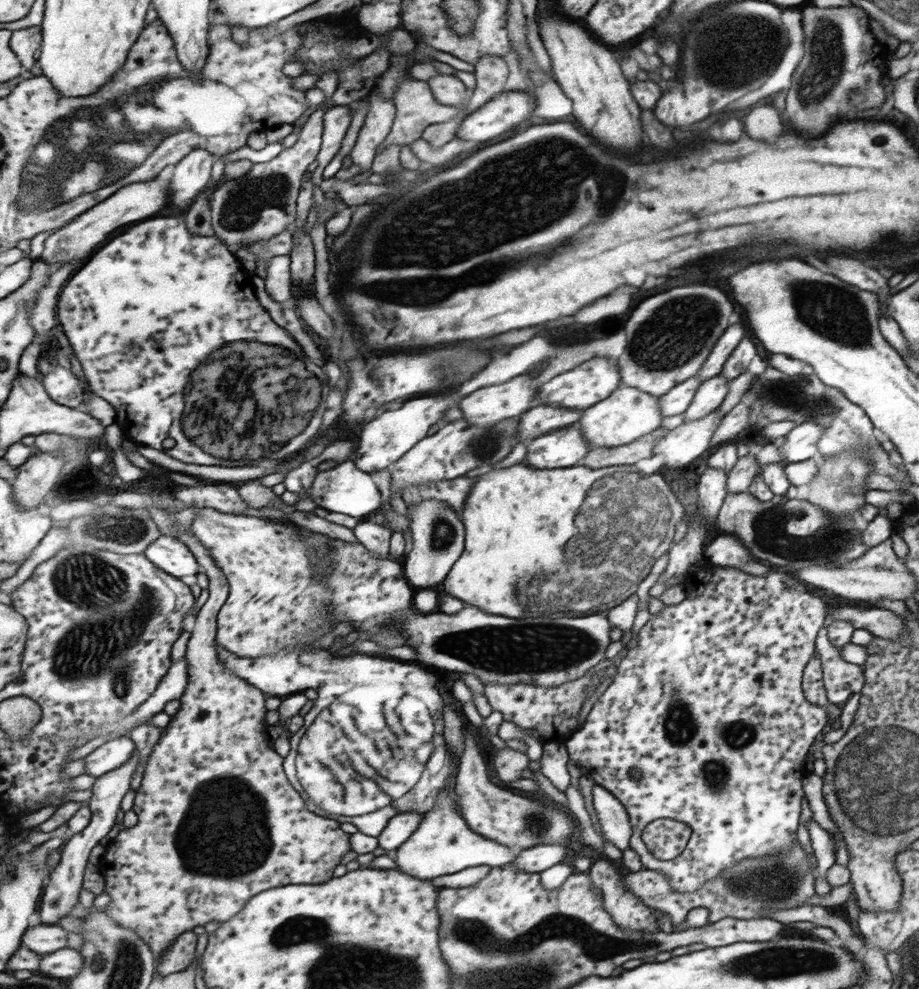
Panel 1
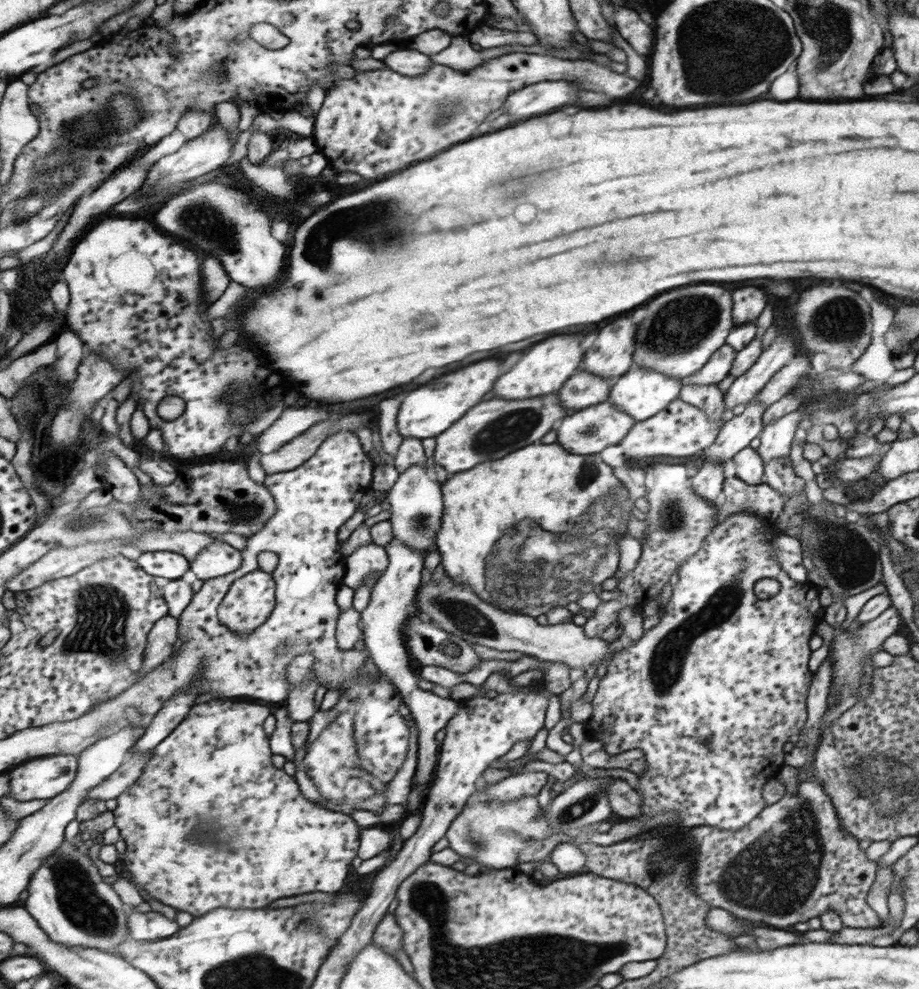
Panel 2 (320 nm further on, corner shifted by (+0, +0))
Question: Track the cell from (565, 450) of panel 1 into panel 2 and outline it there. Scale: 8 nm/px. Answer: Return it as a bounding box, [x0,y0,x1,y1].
[555,400,634,454]

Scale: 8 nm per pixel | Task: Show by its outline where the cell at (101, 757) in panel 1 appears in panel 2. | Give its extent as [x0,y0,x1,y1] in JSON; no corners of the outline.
[8,755,81,802]

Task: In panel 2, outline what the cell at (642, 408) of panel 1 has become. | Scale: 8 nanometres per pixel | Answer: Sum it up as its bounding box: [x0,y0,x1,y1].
[607,364,680,422]

